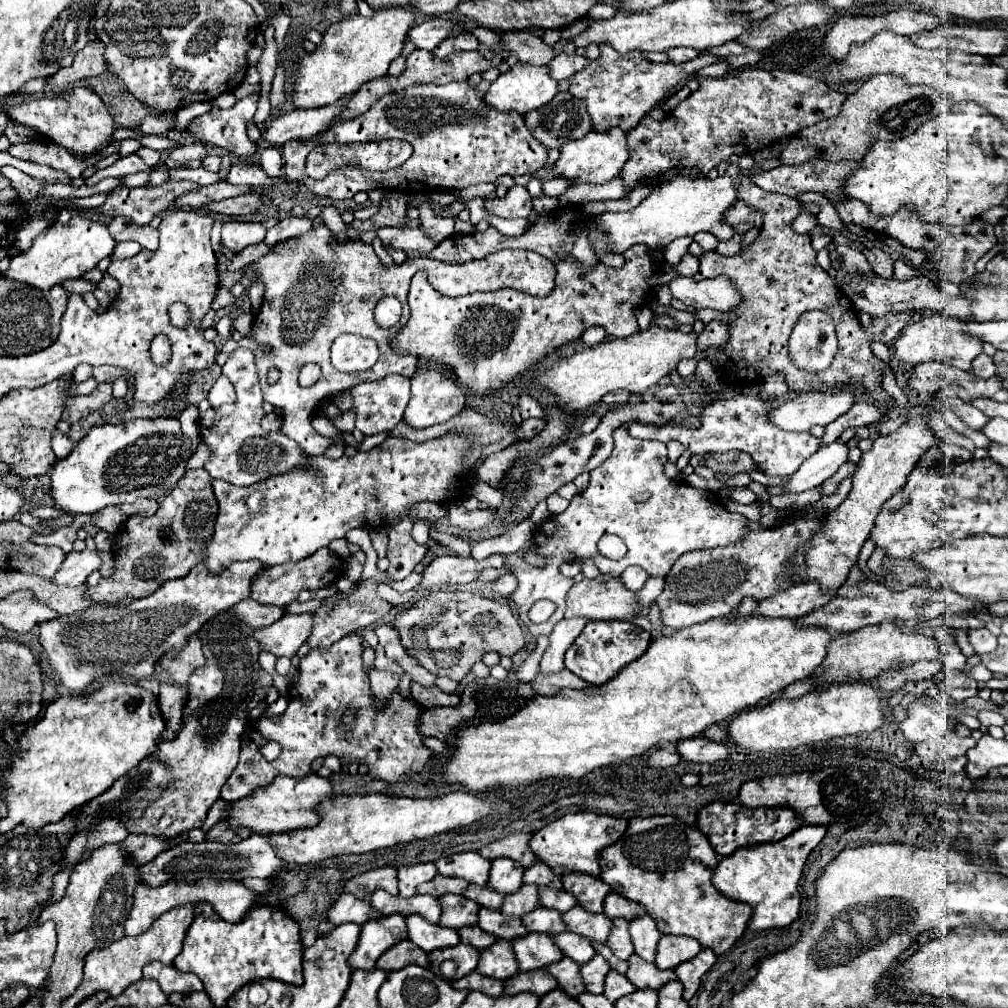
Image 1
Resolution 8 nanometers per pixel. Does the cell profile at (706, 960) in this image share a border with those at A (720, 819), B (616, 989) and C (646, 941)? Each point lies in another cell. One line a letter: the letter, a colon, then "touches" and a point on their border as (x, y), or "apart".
A: apart
B: apart
C: apart

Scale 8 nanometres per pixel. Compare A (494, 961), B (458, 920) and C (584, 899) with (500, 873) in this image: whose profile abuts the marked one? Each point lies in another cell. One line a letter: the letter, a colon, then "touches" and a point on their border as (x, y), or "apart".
A: apart
B: apart
C: apart

